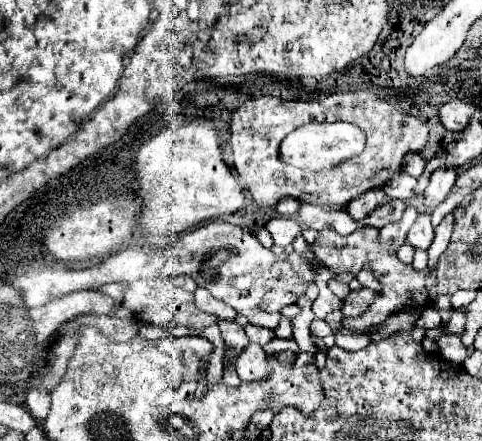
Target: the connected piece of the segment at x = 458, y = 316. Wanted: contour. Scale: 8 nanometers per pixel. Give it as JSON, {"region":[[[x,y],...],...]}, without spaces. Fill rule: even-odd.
{"region":[[[463,308],[453,310],[453,312],[451,312],[451,320],[449,320],[449,322],[443,322],[443,324],[447,326],[447,332],[453,332],[453,334],[461,334],[461,332],[463,332],[463,328],[465,328],[465,318],[463,318],[461,310],[463,310]]]}

